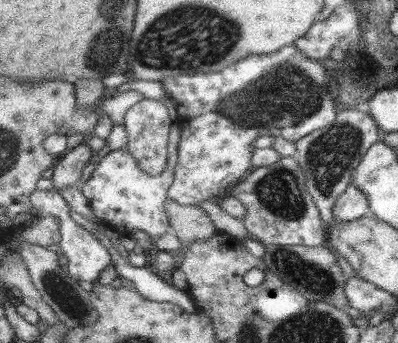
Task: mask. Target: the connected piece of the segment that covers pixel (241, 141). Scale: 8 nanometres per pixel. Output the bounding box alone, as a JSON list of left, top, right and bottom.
[160,44,341,205]

